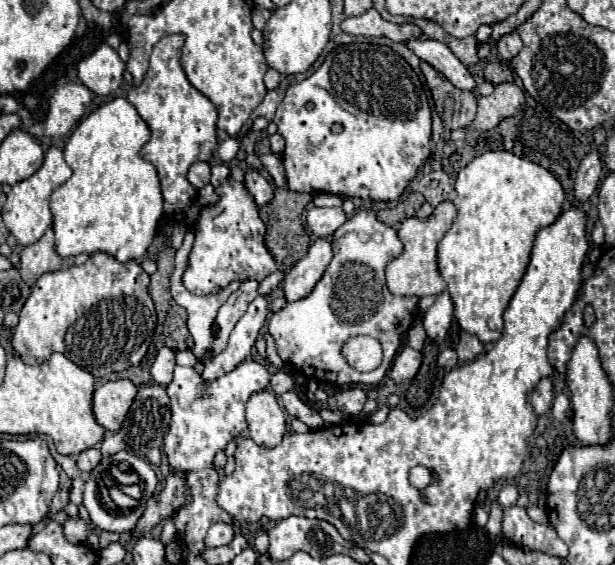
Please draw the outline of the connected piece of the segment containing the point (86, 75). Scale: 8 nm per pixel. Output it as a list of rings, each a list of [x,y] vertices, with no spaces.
[[[100,45],[78,63],[78,79],[96,95],[108,95],[122,83],[126,65],[110,45]]]

